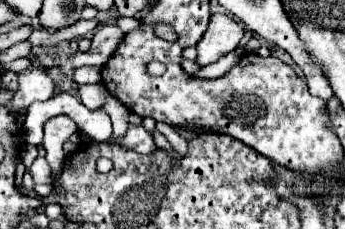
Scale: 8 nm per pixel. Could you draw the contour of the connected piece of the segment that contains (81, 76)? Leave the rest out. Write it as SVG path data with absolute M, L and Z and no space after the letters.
M83 66L75 70L73 79L78 84L95 84L102 81L101 69L94 66Z

